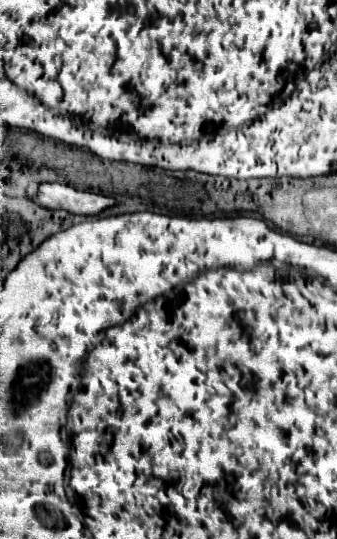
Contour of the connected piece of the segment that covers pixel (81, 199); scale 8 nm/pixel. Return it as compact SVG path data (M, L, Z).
M40 183L38 191L30 199L46 209L64 209L76 215L96 215L98 211L114 205L114 199L110 197L78 191L62 183Z

